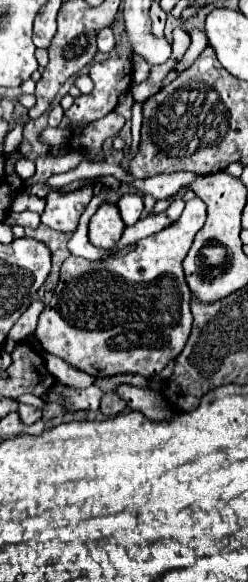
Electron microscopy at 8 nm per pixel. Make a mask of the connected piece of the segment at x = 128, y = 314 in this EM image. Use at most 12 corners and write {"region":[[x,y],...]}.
{"region":[[207,206],[121,258],[69,256],[41,346],[157,376],[191,332],[181,262]]}

